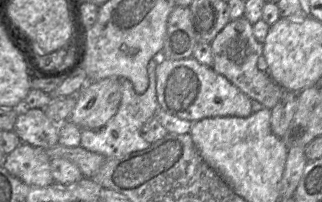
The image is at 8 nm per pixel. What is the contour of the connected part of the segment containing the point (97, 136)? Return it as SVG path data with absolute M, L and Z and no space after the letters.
M157 53L148 63L148 88L142 94L137 94L132 83L128 79L119 79L121 88L121 100L115 115L100 129L81 129L81 147L88 151L102 154L107 159L122 158L125 155L146 149L151 143L145 141L140 130L150 119L155 117L160 108L156 95L156 67L160 62L161 53Z

